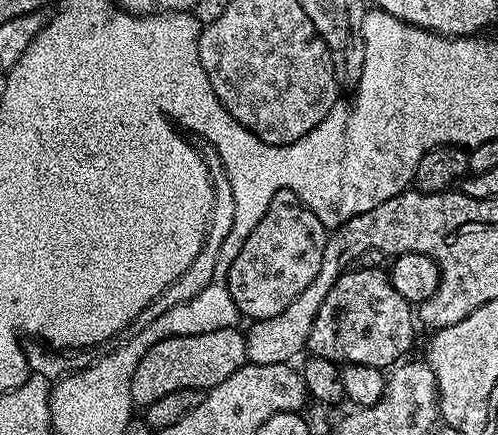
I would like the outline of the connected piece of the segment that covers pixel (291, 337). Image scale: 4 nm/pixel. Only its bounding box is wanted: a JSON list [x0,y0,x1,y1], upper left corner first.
[245,263,348,365]

